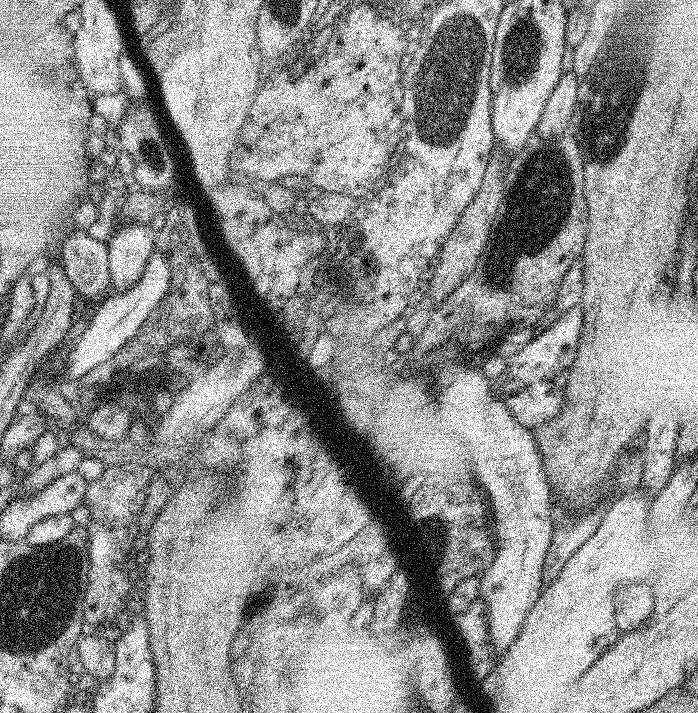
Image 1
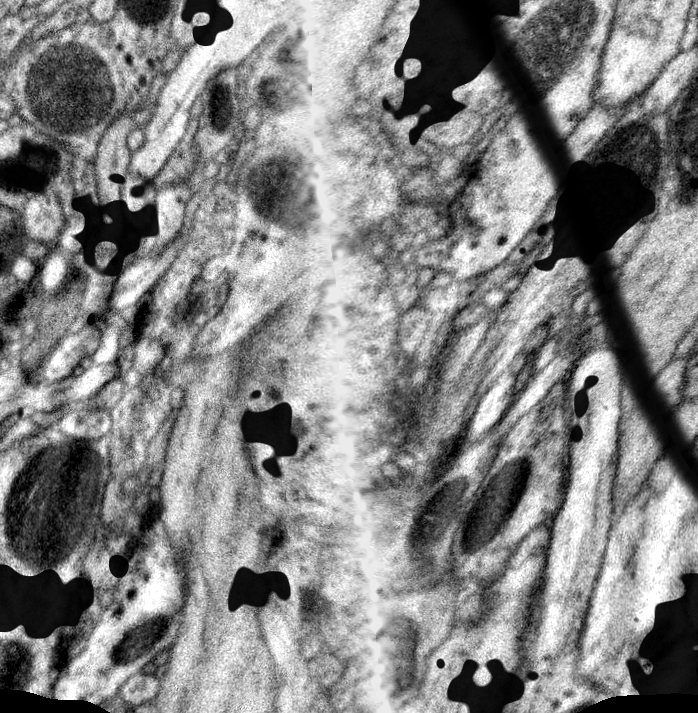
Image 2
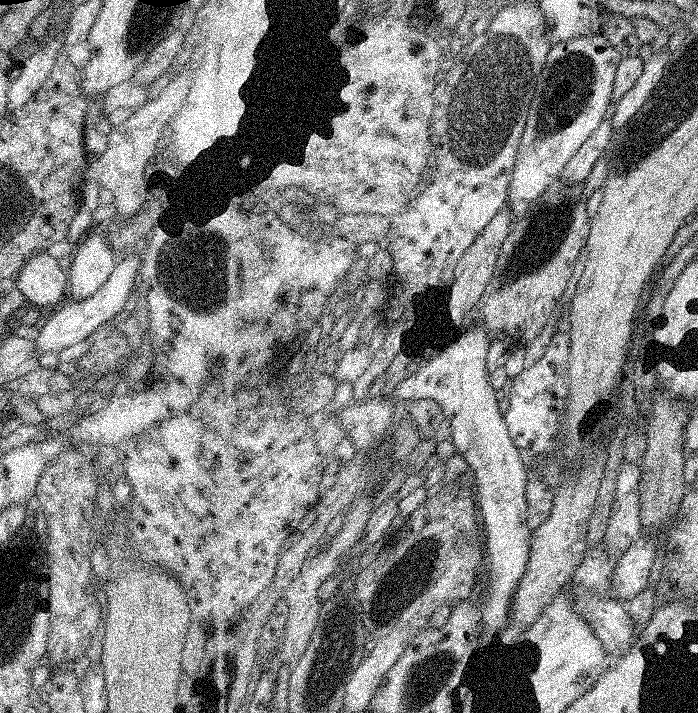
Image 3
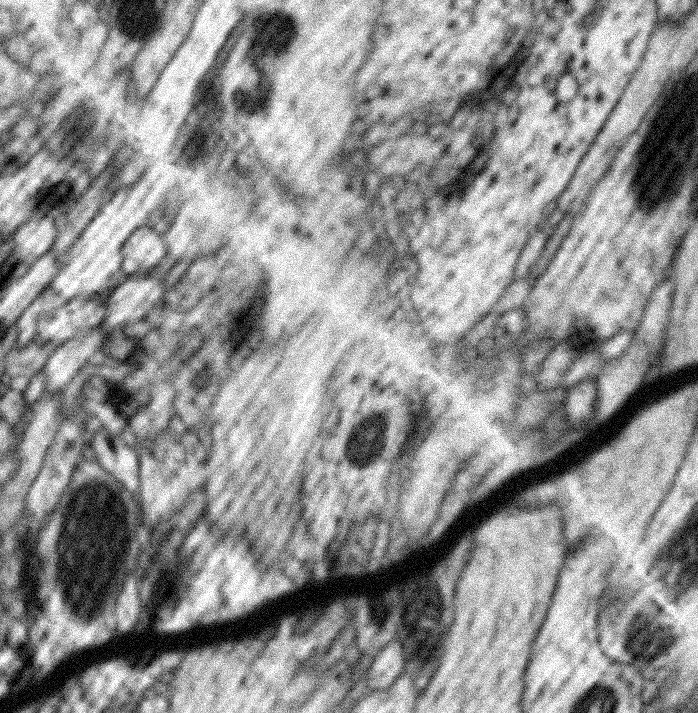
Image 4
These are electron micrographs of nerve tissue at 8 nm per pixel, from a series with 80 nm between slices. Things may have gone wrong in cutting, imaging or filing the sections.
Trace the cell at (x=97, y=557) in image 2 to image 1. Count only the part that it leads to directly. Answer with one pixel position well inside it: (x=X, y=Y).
(x=97, y=656)

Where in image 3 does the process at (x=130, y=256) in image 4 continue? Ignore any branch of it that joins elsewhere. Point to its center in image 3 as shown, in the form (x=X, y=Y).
(x=40, y=281)

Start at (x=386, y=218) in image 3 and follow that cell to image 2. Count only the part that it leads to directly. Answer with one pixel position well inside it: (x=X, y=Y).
(x=460, y=129)

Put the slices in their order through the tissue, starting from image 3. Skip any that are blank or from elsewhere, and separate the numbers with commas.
3, 1, 2, 4

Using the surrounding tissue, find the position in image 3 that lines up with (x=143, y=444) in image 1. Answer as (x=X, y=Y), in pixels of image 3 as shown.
(x=82, y=431)

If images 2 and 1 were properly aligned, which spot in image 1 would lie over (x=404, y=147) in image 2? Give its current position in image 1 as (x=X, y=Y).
(x=289, y=221)

